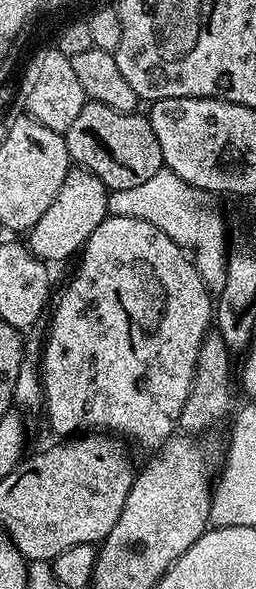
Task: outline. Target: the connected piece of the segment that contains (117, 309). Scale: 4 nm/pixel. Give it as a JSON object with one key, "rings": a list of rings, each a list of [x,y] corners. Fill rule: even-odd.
{"rings":[[[109,215],[102,221],[102,225],[98,225],[98,229],[94,229],[94,233],[90,233],[79,259],[80,268],[77,269],[76,276],[69,281],[68,288],[61,293],[53,313],[51,310],[52,324],[48,327],[48,340],[45,338],[42,343],[43,406],[46,411],[48,407],[48,423],[60,434],[60,437],[72,437],[77,433],[87,432],[89,429],[107,429],[109,432],[119,433],[124,437],[133,435],[136,439],[167,440],[175,432],[172,430],[177,430],[182,405],[186,405],[186,397],[192,388],[192,378],[196,372],[200,345],[205,335],[208,334],[210,324],[214,319],[213,296],[206,289],[202,277],[198,277],[198,269],[194,269],[192,260],[184,254],[182,249],[178,249],[178,245],[174,245],[174,241],[170,241],[170,237],[166,237],[166,233],[162,233],[162,229],[150,225],[150,221]]]}

